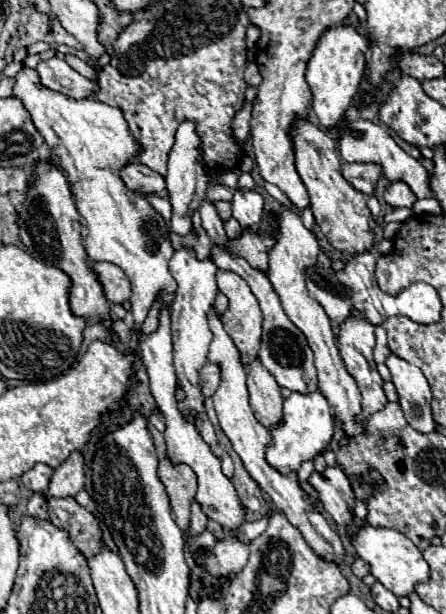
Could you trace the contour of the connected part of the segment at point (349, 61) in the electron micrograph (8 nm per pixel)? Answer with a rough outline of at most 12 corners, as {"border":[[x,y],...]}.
{"border":[[328,29],[308,61],[310,105],[332,129],[358,95],[368,41]]}

